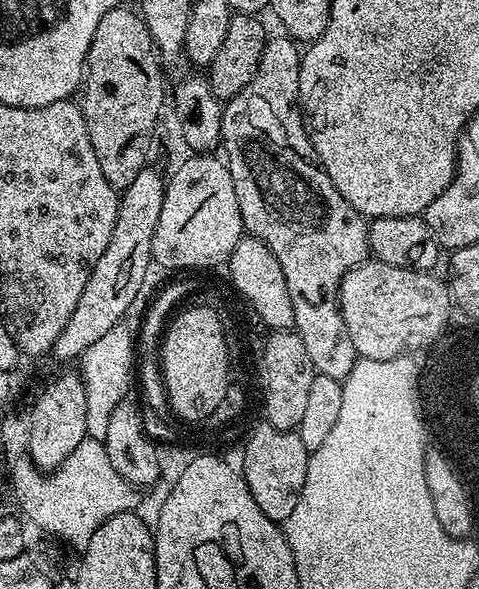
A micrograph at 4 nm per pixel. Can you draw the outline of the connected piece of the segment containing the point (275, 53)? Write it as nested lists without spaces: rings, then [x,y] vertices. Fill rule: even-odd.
[[[271,36],[267,40],[260,55],[258,74],[250,80],[248,87],[244,87],[244,91],[225,102],[220,145],[223,150],[226,148],[224,160],[234,180],[245,232],[259,237],[272,251],[272,255],[276,255],[284,271],[284,283],[288,283],[288,295],[292,295],[294,329],[300,339],[304,339],[304,347],[308,347],[308,359],[312,359],[315,373],[345,382],[360,358],[342,318],[338,290],[342,287],[346,273],[371,256],[370,231],[367,218],[356,212],[348,199],[336,191],[332,179],[328,179],[321,165],[310,169],[310,163],[302,161],[298,153],[290,153],[290,149],[278,149],[278,145],[282,145],[282,141],[278,141],[278,133],[294,133],[294,125],[282,125],[282,117],[276,117],[271,112],[270,101],[299,103],[300,99],[282,99],[282,73],[288,73],[288,79],[298,79],[302,66],[299,46],[289,36],[281,36]]]

